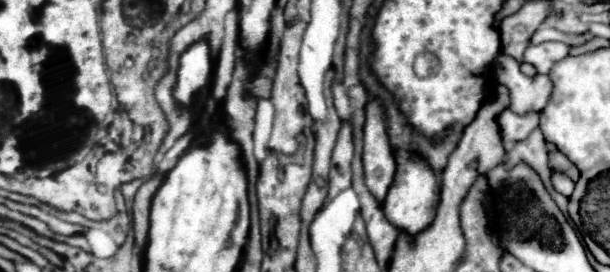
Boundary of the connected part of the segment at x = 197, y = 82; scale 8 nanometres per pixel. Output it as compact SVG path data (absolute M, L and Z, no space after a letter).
M206 41L194 43L180 57L178 83L176 83L176 89L174 89L174 97L180 103L188 105L194 95L210 89L212 77L214 77L214 61L210 57L208 43Z

